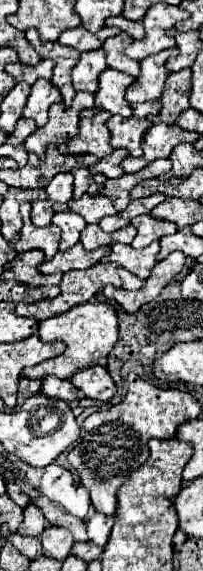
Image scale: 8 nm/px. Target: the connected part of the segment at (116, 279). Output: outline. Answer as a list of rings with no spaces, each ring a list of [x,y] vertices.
[[[98,262],[96,266],[88,268],[88,270],[72,270],[72,272],[64,272],[62,276],[62,282],[60,282],[60,296],[56,296],[54,300],[42,300],[42,302],[36,302],[36,304],[18,304],[16,308],[16,314],[18,316],[30,316],[30,318],[36,318],[38,322],[40,320],[46,320],[46,318],[52,318],[52,316],[58,316],[58,314],[64,314],[68,312],[70,308],[78,306],[78,304],[84,304],[88,302],[100,288],[104,288],[106,284],[112,284],[112,286],[118,286],[118,288],[124,288],[124,290],[140,290],[142,288],[142,280],[136,278],[132,272],[112,264],[112,262]]]

